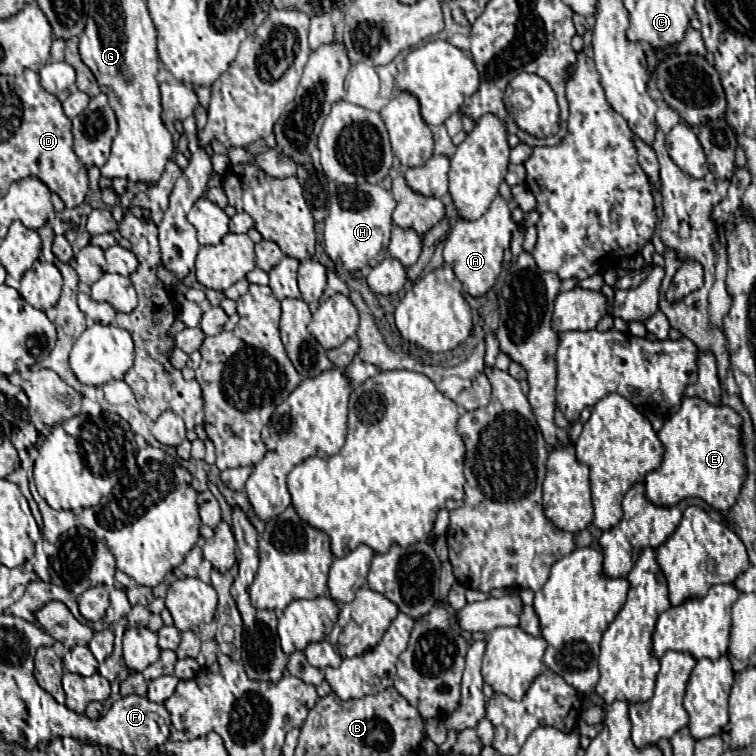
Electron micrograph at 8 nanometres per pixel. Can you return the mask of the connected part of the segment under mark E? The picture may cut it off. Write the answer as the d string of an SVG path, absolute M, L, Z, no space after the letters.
M690 399L682 401L682 407L676 415L672 415L658 433L664 445L664 457L658 469L646 475L646 497L654 505L672 507L682 499L698 497L712 505L716 511L728 511L740 497L740 489L746 481L746 455L744 455L744 441L742 441L742 417L728 405L710 405L704 399Z

